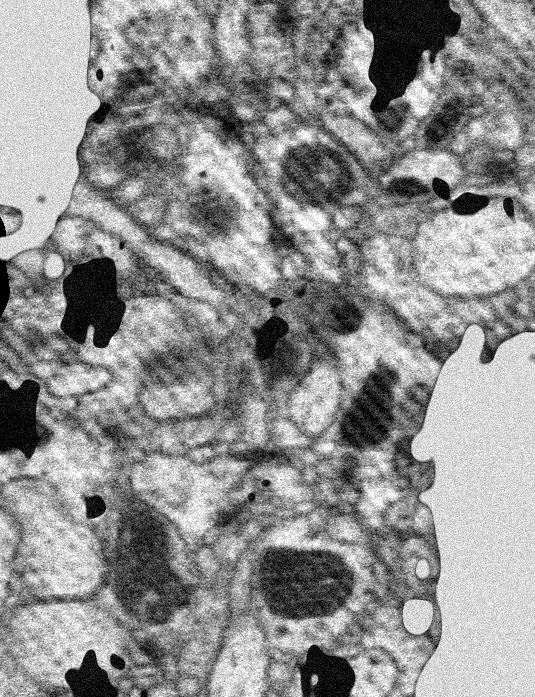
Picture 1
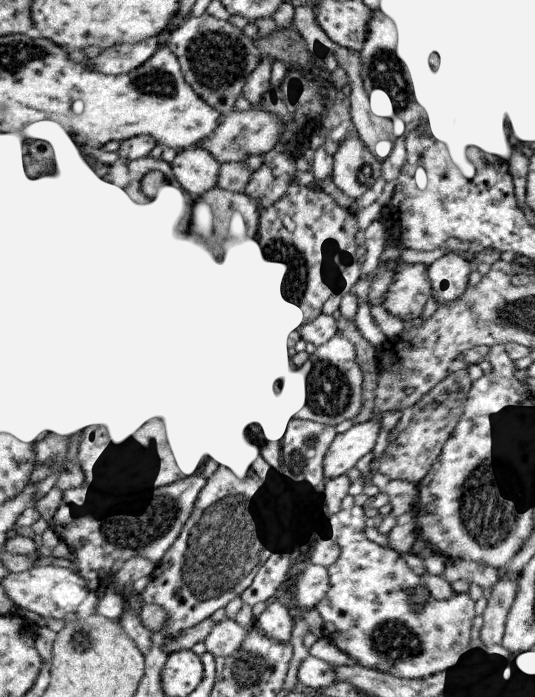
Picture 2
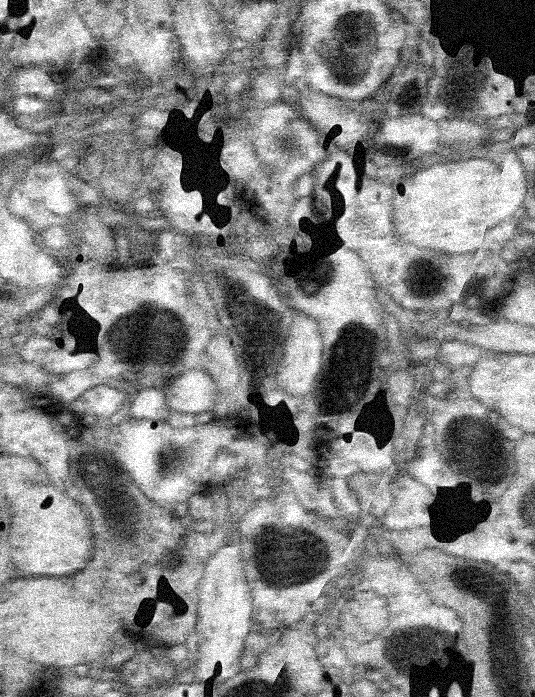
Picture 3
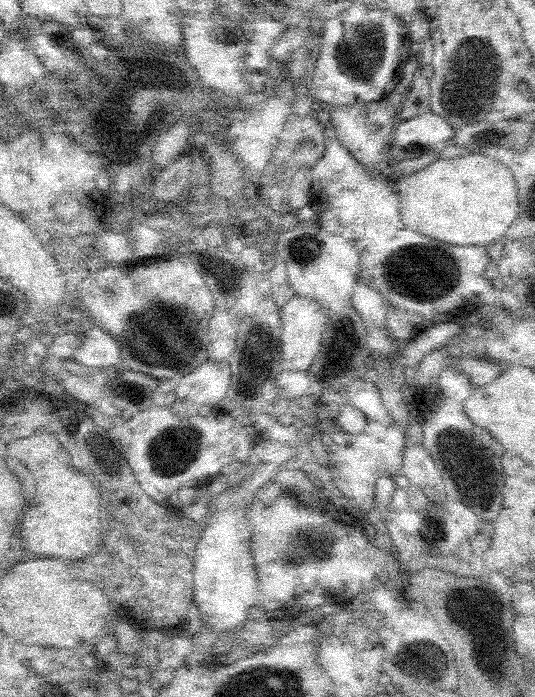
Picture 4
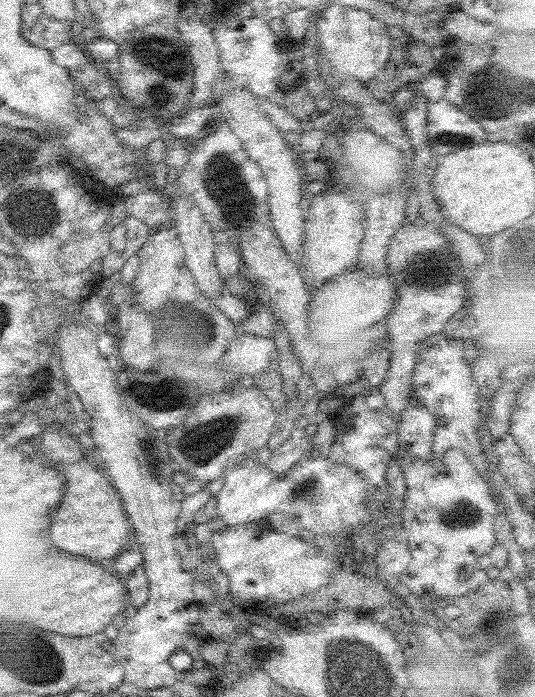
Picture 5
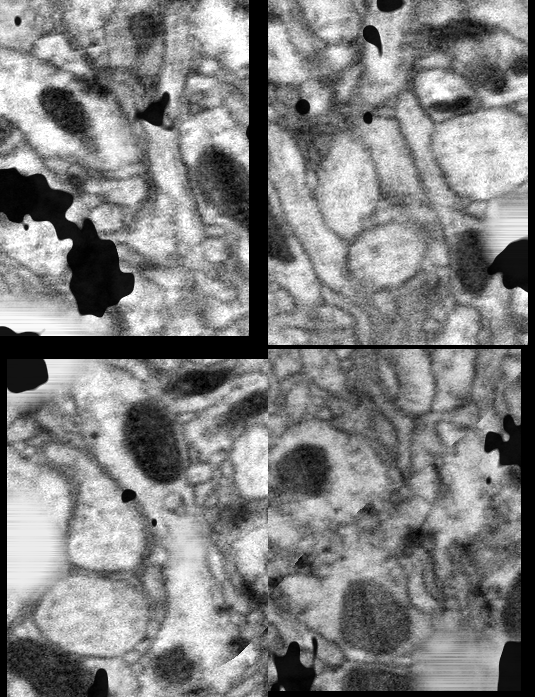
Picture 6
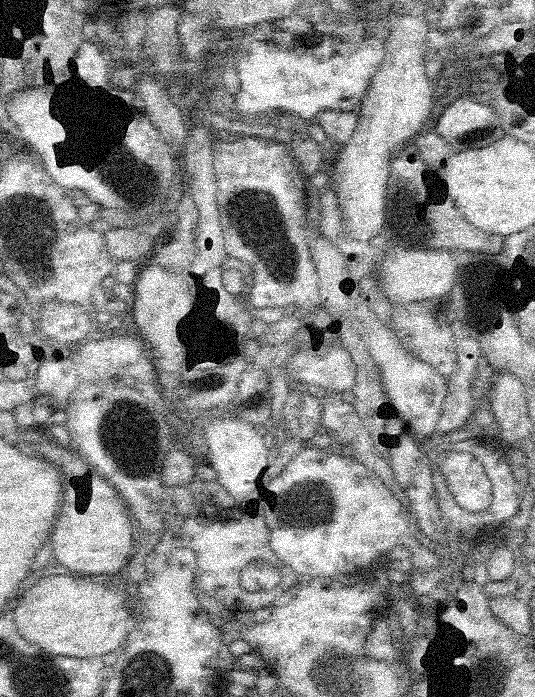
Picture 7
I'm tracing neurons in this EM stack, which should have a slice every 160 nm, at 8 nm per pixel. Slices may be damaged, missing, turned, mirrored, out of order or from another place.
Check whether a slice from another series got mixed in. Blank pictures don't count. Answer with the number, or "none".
2

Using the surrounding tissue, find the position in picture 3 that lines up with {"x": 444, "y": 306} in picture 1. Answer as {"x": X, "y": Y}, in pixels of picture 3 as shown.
{"x": 414, "y": 270}

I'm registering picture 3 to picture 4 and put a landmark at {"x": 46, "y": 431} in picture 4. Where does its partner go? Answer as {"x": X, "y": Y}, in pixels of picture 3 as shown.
{"x": 28, "y": 448}

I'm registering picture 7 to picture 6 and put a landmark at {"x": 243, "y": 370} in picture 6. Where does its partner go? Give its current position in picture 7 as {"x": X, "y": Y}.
{"x": 230, "y": 377}

